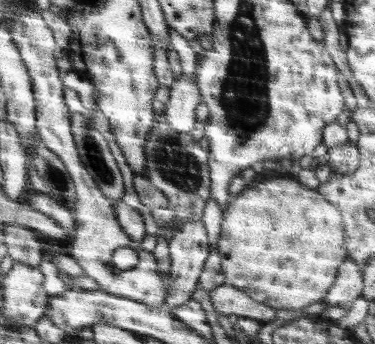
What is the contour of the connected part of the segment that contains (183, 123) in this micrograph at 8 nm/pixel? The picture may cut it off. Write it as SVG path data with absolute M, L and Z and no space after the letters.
M179 77L170 88L164 122L178 133L190 133L197 122L195 111L200 102L197 85L190 78Z

